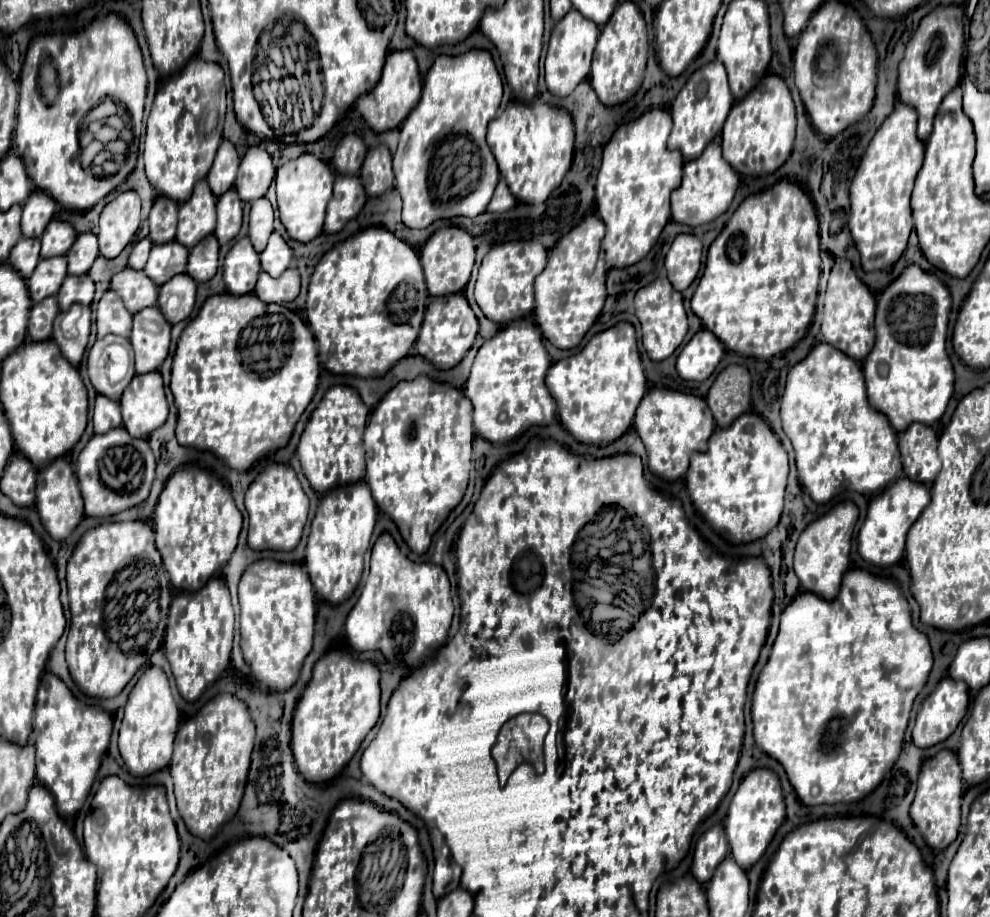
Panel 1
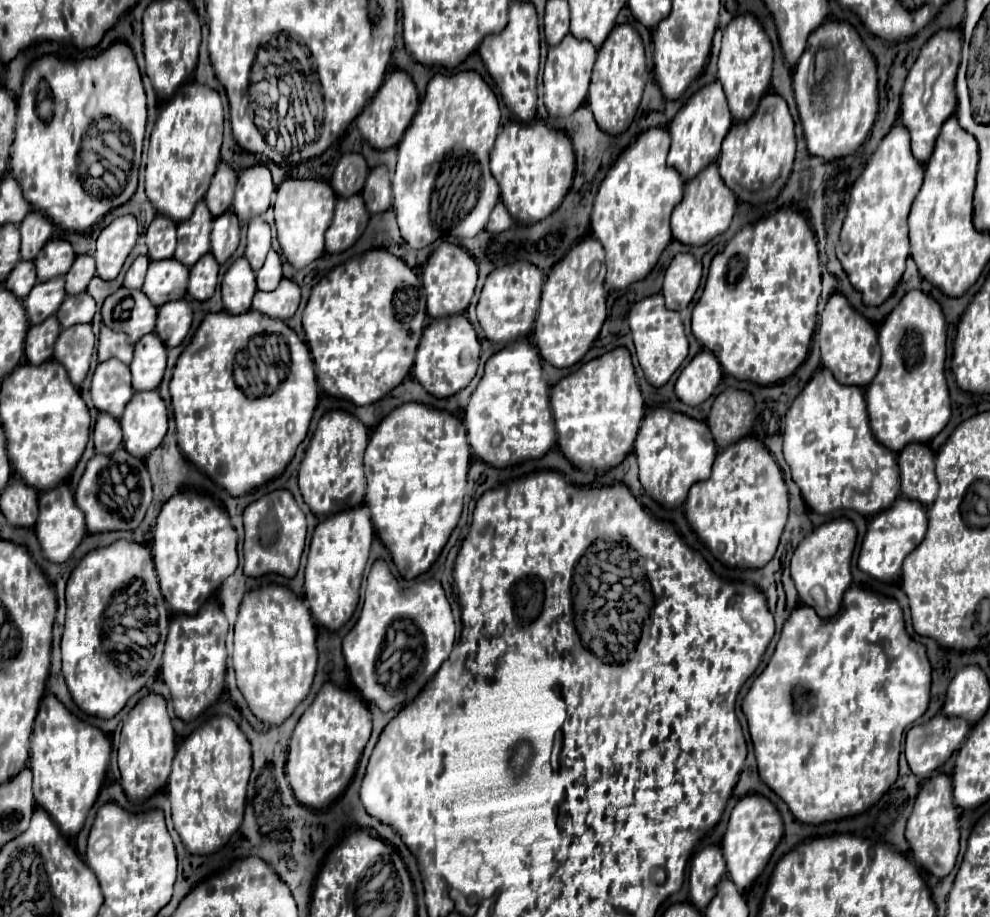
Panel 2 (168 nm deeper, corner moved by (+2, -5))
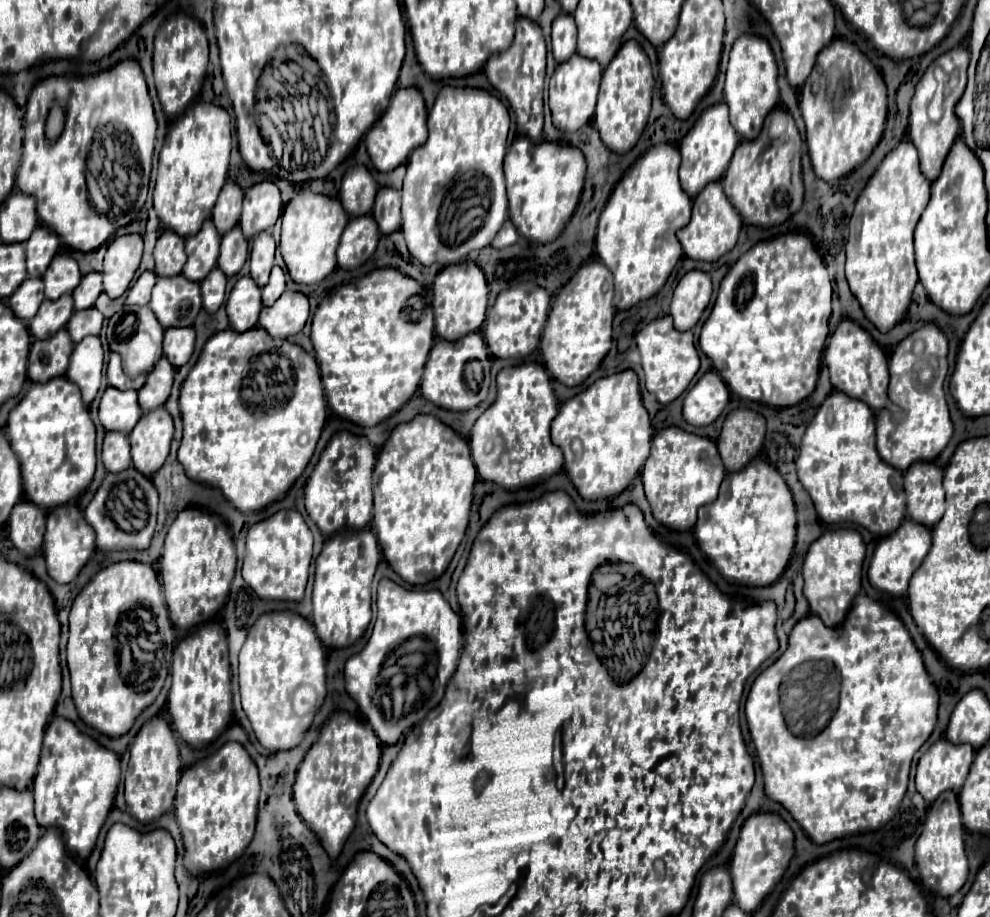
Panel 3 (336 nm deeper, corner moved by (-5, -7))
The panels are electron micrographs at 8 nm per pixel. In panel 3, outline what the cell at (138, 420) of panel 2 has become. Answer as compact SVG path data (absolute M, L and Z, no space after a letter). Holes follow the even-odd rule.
M158 407L136 423L130 433L132 463L144 477L152 477L166 461L174 435L172 417L164 407Z

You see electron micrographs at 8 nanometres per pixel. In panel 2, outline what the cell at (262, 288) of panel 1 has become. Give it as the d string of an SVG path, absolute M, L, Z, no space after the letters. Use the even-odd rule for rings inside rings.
M283 279L277 289L265 293L257 291L253 297L253 309L261 311L269 317L277 319L289 319L295 315L297 307L301 301L301 291L299 285L291 279Z

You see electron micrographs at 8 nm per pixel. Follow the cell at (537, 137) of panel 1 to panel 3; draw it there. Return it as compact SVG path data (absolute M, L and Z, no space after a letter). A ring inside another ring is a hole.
M518 137L504 157L504 177L508 197L509 217L516 231L538 245L552 243L570 221L584 187L586 161L578 147L564 143L534 143Z

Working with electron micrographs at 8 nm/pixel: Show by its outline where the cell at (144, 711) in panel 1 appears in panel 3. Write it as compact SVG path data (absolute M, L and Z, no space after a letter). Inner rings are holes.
M162 717L150 719L140 729L130 747L130 763L124 781L124 799L130 807L132 817L136 817L140 823L152 823L160 819L164 813L168 813L174 805L180 773L182 763L178 755L178 743L174 739L170 725Z

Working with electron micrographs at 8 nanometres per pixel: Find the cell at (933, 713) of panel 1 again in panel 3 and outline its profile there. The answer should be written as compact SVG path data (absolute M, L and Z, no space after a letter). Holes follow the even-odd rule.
M940 739L918 763L916 791L926 803L934 803L944 791L958 793L970 771L972 759L974 749L970 745L952 745Z

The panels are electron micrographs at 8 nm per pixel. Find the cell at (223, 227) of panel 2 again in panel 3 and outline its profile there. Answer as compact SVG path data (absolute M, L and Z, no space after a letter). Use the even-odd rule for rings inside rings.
M236 225L232 231L228 231L222 237L218 267L224 271L226 277L232 277L242 269L242 265L246 263L246 257L248 257L248 241L244 239L240 227Z

